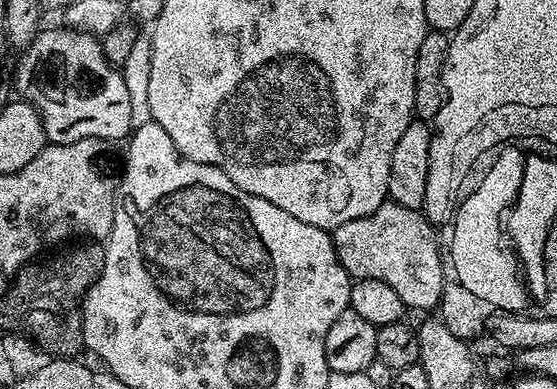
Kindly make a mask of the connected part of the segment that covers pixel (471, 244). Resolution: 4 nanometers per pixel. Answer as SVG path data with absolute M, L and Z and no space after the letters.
M506 149L506 153L495 163L490 176L483 182L482 188L478 192L471 189L460 200L450 226L449 265L455 268L455 280L460 281L465 291L477 299L485 299L492 310L504 313L522 313L528 308L526 305L529 302L527 283L523 279L523 270L519 268L519 259L505 236L505 218L519 194L522 165L523 159L519 153Z

